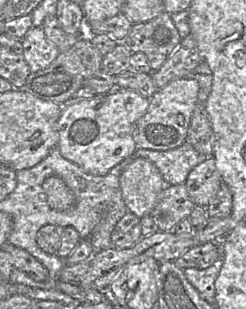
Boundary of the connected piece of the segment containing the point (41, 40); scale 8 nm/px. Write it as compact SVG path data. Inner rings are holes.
M32 26L22 38L23 55L31 73L48 67L60 53L49 41L42 26Z

